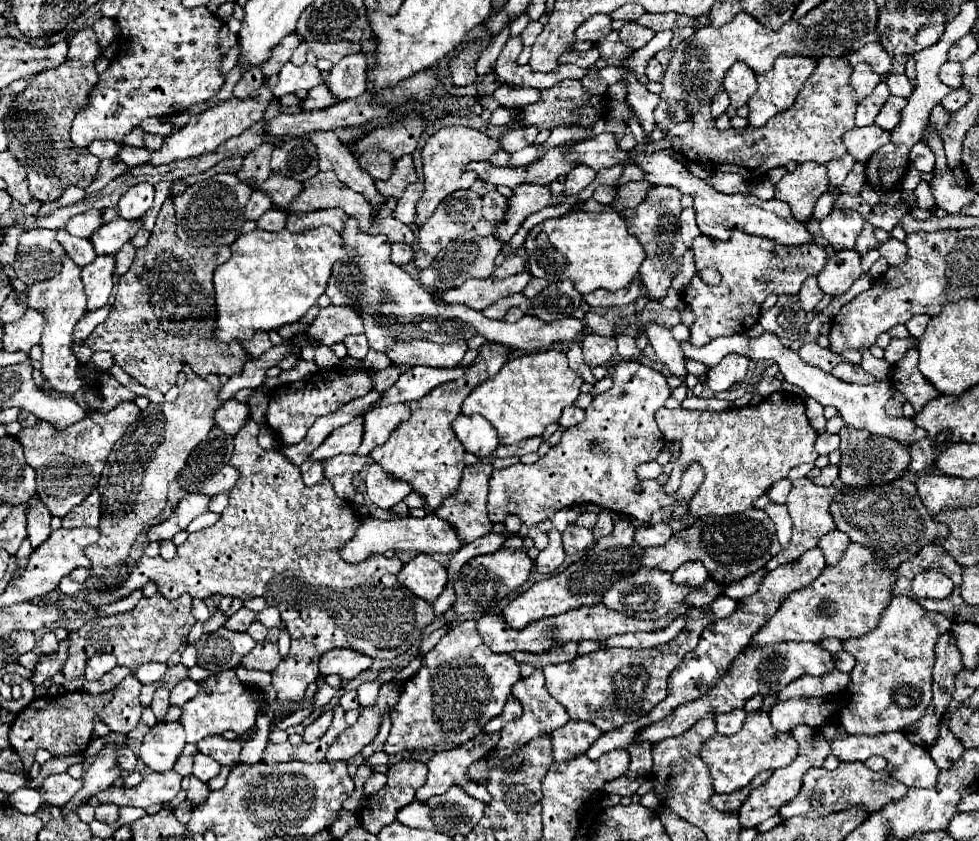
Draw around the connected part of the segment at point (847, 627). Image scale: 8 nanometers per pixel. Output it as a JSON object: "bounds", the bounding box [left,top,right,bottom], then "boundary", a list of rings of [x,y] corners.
{"bounds":[751,544,895,644],"boundary":[[[851,544],[837,566],[825,566],[823,574],[803,590],[789,594],[783,606],[769,618],[769,622],[751,638],[751,644],[773,644],[787,640],[821,642],[825,638],[859,638],[873,630],[881,618],[881,610],[891,602],[891,586],[895,570],[885,562],[875,560],[875,552],[863,544]]]}

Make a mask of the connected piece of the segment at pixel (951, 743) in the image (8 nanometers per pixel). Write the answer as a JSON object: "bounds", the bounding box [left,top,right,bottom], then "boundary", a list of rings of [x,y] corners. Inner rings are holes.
{"bounds":[929,716,963,770],"boundary":[[[947,716],[941,720],[941,730],[939,730],[939,736],[937,736],[937,742],[935,746],[929,750],[931,758],[935,760],[935,764],[941,768],[941,770],[947,770],[951,768],[951,764],[963,754],[963,746],[961,742],[957,742],[957,738],[951,734],[951,730],[947,728],[945,724]]]}

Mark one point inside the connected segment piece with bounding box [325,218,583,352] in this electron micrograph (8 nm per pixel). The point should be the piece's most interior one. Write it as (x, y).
(366, 276)

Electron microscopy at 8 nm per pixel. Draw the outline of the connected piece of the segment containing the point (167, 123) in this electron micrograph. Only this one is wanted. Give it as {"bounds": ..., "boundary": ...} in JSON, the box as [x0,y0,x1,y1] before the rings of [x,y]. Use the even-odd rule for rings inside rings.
{"bounds":[139,116,171,136],"boundary":[[[169,116],[145,118],[143,122],[139,122],[139,128],[143,128],[143,132],[147,132],[147,134],[167,136],[167,134],[171,134],[171,120],[169,120]]]}

